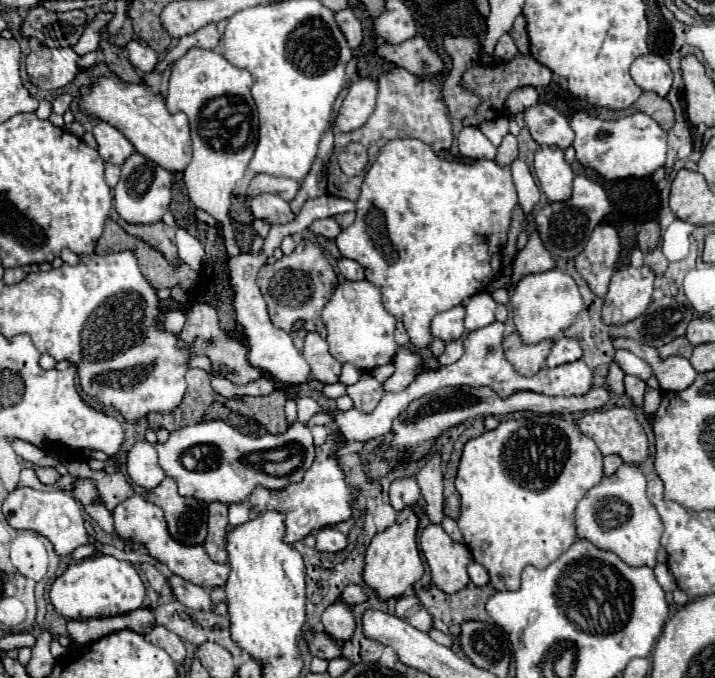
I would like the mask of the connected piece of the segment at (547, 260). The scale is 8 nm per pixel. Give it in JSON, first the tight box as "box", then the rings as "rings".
{"box":[486,230,556,294],"rings":[[[534,230],[528,238],[528,244],[524,250],[520,250],[514,258],[514,266],[512,266],[512,274],[510,276],[500,276],[498,280],[494,280],[492,284],[488,284],[486,292],[492,294],[498,288],[510,288],[514,286],[520,278],[528,276],[528,274],[536,274],[536,272],[546,272],[552,270],[556,264],[556,260],[550,256],[550,252],[544,248],[542,240],[538,238],[538,232]]]}

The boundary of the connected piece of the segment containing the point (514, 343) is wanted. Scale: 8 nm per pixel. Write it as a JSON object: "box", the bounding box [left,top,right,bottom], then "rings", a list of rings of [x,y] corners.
{"box":[502,332,550,376],"rings":[[[512,332],[510,336],[504,338],[502,342],[502,350],[506,360],[514,366],[516,372],[520,372],[522,376],[534,376],[546,362],[546,356],[550,352],[550,340],[544,340],[540,344],[528,346],[520,340],[520,336],[516,332]]]}

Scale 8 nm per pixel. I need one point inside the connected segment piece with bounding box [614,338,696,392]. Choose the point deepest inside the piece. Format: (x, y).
(674, 374)

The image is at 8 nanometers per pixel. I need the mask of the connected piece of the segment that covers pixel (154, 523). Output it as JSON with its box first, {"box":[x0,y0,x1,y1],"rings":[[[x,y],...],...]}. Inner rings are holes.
{"box":[114,494,230,588],"rings":[[[134,494],[132,498],[120,502],[114,508],[114,524],[116,530],[122,538],[130,538],[132,542],[140,542],[146,546],[146,550],[150,552],[150,556],[154,556],[156,560],[160,560],[166,568],[170,568],[172,574],[182,576],[184,580],[198,584],[202,588],[216,588],[216,586],[224,586],[230,574],[230,566],[228,564],[216,564],[208,558],[204,546],[184,546],[176,540],[170,538],[168,528],[166,528],[166,520],[164,520],[164,512],[146,500],[144,494]]]}

